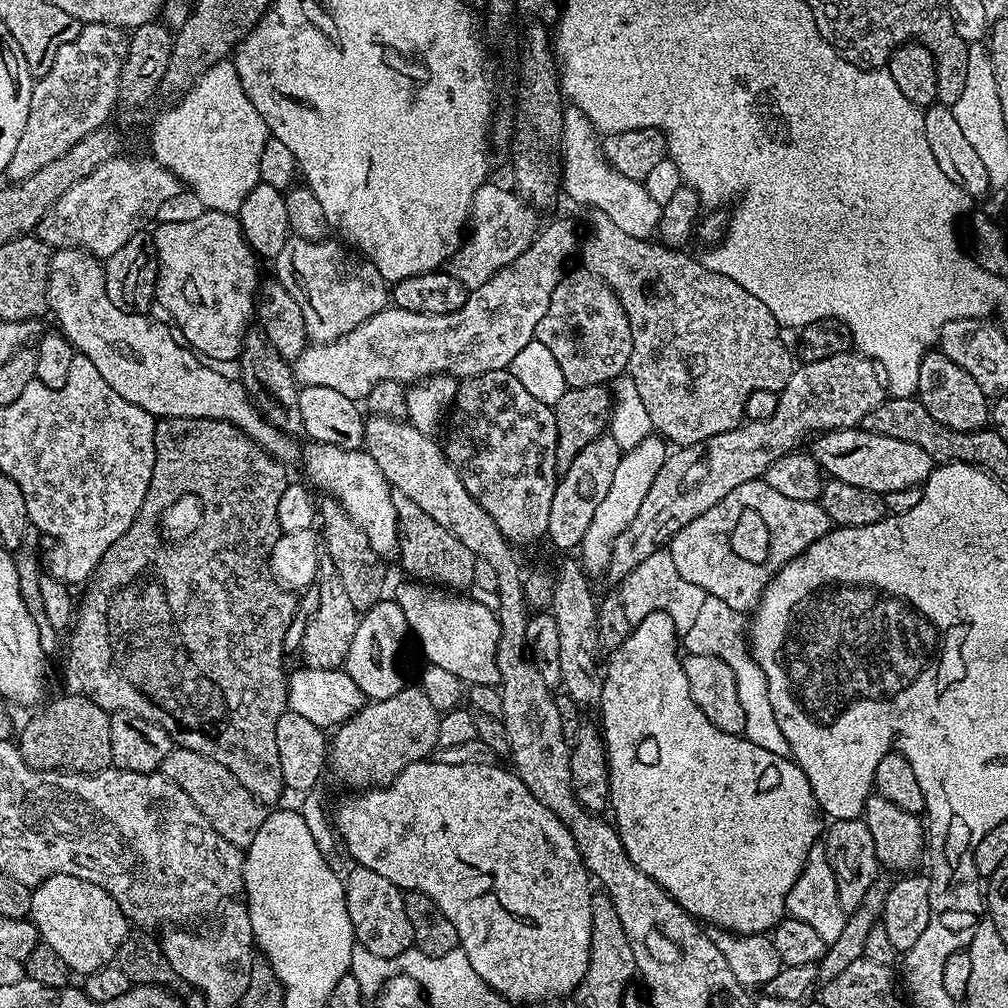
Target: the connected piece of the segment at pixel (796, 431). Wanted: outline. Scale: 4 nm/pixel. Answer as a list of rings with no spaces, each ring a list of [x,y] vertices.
[[[855,350],[834,354],[834,358],[822,358],[822,362],[801,363],[793,367],[790,382],[786,382],[784,389],[778,393],[778,410],[774,410],[770,418],[748,420],[734,430],[726,430],[697,444],[685,444],[669,451],[666,462],[662,462],[662,470],[658,470],[658,478],[654,478],[650,490],[646,490],[646,498],[642,498],[638,514],[634,514],[634,522],[630,522],[630,526],[626,526],[622,534],[618,534],[607,575],[612,575],[614,581],[621,582],[640,562],[661,551],[678,530],[682,530],[690,522],[694,522],[694,518],[710,510],[710,506],[716,506],[722,498],[726,498],[730,490],[742,486],[742,482],[761,479],[770,462],[778,462],[778,458],[786,453],[797,451],[804,439],[807,441],[817,434],[859,426],[862,418],[866,418],[866,414],[870,414],[872,410],[878,410],[885,399],[886,384],[877,365]]]

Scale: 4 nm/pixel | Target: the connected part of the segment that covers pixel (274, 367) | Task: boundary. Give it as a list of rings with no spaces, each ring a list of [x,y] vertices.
[[[249,330],[244,334],[244,345],[240,347],[240,383],[248,392],[253,404],[260,409],[274,427],[285,434],[303,433],[302,414],[298,410],[298,394],[300,388],[296,383],[294,368],[270,346],[266,334],[259,330]]]

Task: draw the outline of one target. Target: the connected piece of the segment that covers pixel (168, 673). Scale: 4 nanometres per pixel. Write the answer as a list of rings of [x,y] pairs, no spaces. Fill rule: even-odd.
[[[165,416],[163,418],[157,419],[156,429],[154,430],[154,450],[156,451],[156,461],[154,462],[154,474],[150,478],[150,486],[148,487],[148,493],[146,498],[142,502],[142,510],[136,515],[136,521],[130,526],[130,530],[126,530],[126,534],[122,534],[122,538],[118,538],[118,542],[114,542],[110,546],[110,550],[106,550],[106,554],[100,559],[100,565],[97,566],[96,571],[92,573],[90,579],[87,581],[86,587],[83,589],[84,601],[79,601],[78,611],[74,616],[74,623],[71,625],[70,633],[72,632],[72,637],[66,640],[66,650],[68,646],[68,662],[64,666],[64,676],[68,679],[68,684],[73,693],[89,696],[92,701],[98,706],[102,706],[110,714],[114,712],[129,712],[130,714],[138,714],[138,718],[146,718],[150,722],[154,722],[158,726],[162,726],[162,730],[166,730],[166,734],[170,734],[173,745],[185,748],[186,750],[194,750],[198,754],[202,754],[206,758],[210,758],[214,762],[218,762],[222,766],[226,766],[226,770],[230,770],[230,774],[234,774],[234,778],[238,778],[238,782],[242,782],[242,786],[246,786],[246,790],[250,790],[250,794],[254,799],[260,801],[261,804],[265,806],[276,806],[281,803],[280,795],[286,792],[286,787],[283,782],[282,767],[279,762],[278,754],[278,743],[275,737],[275,731],[278,725],[278,718],[282,717],[284,712],[289,710],[288,707],[288,678],[289,673],[284,672],[284,639],[288,636],[288,627],[294,624],[296,620],[296,605],[298,603],[298,596],[295,591],[289,590],[276,581],[275,576],[272,575],[272,569],[270,567],[270,561],[272,558],[272,547],[274,542],[278,542],[281,531],[280,526],[274,526],[272,522],[266,522],[262,524],[264,528],[260,528],[260,532],[256,534],[264,534],[264,538],[260,536],[260,542],[248,542],[248,538],[240,538],[238,532],[234,532],[234,528],[230,528],[226,524],[226,510],[224,510],[224,498],[226,498],[226,484],[228,484],[228,474],[232,474],[232,470],[228,472],[228,460],[232,462],[234,458],[248,458],[248,456],[256,456],[256,450],[254,450],[255,442],[249,438],[249,436],[242,430],[238,430],[230,422],[222,422],[221,420],[207,420],[206,418],[174,418],[173,416]],[[183,496],[199,496],[200,506],[201,506],[201,522],[200,525],[192,534],[184,537],[183,540],[179,542],[168,542],[170,544],[164,544],[165,537],[162,535],[162,517],[168,507],[171,506],[176,500],[182,498]]]

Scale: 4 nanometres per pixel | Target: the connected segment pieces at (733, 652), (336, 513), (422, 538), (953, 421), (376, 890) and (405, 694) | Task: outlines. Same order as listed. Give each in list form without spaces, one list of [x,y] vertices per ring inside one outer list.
[[[707,597],[706,622],[708,620],[707,651],[722,654],[726,666],[733,671],[734,686],[738,688],[738,703],[742,705],[742,714],[746,714],[744,739],[754,742],[754,746],[762,746],[762,750],[770,750],[770,754],[788,756],[788,739],[778,727],[778,718],[774,718],[774,706],[770,706],[770,690],[766,686],[766,676],[758,666],[751,651],[746,647],[746,620],[741,613],[735,612],[722,598]]]
[[[331,498],[321,499],[318,504],[318,524],[324,527],[324,536],[322,532],[322,548],[326,555],[330,558],[330,562],[334,562],[334,570],[338,570],[338,574],[342,578],[342,586],[346,586],[346,594],[350,598],[350,602],[354,602],[357,610],[367,610],[373,608],[377,600],[381,599],[384,588],[384,568],[382,558],[374,550],[374,546],[370,546],[370,538],[366,538],[366,534],[358,526],[358,522],[354,522],[354,518],[350,518],[350,514],[346,514],[346,510],[338,501]]]
[[[393,491],[392,502],[398,525],[398,557],[400,556],[401,566],[412,575],[409,577],[444,590],[471,589],[478,559],[474,553],[466,550],[466,546],[462,546],[462,542],[458,542],[458,538],[454,538],[448,528],[438,526],[438,522],[434,522],[426,510],[420,509],[415,502],[410,502],[410,498],[402,493]]]
[[[930,350],[924,355],[922,366],[918,370],[918,398],[931,416],[938,418],[942,426],[950,426],[950,430],[976,432],[985,427],[990,420],[990,397],[984,393],[982,386],[962,370],[955,362],[950,362],[946,354],[939,350]]]
[[[352,866],[344,880],[344,897],[352,923],[352,935],[356,944],[366,946],[370,954],[378,954],[378,958],[394,960],[398,954],[413,947],[414,930],[410,930],[410,918],[406,918],[404,892],[390,878]]]
[[[405,686],[398,694],[385,700],[365,703],[361,712],[355,712],[345,724],[335,729],[330,740],[330,772],[344,784],[364,784],[360,786],[383,786],[392,780],[406,766],[429,759],[438,748],[438,722],[441,713],[430,706],[426,694],[419,686]]]

